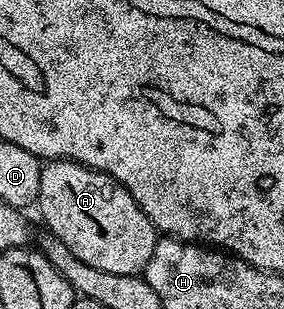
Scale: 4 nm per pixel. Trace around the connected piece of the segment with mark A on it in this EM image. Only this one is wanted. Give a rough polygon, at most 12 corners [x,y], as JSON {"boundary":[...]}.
{"boundary":[[73,160],[41,170],[44,227],[80,261],[140,276],[159,233]]}

